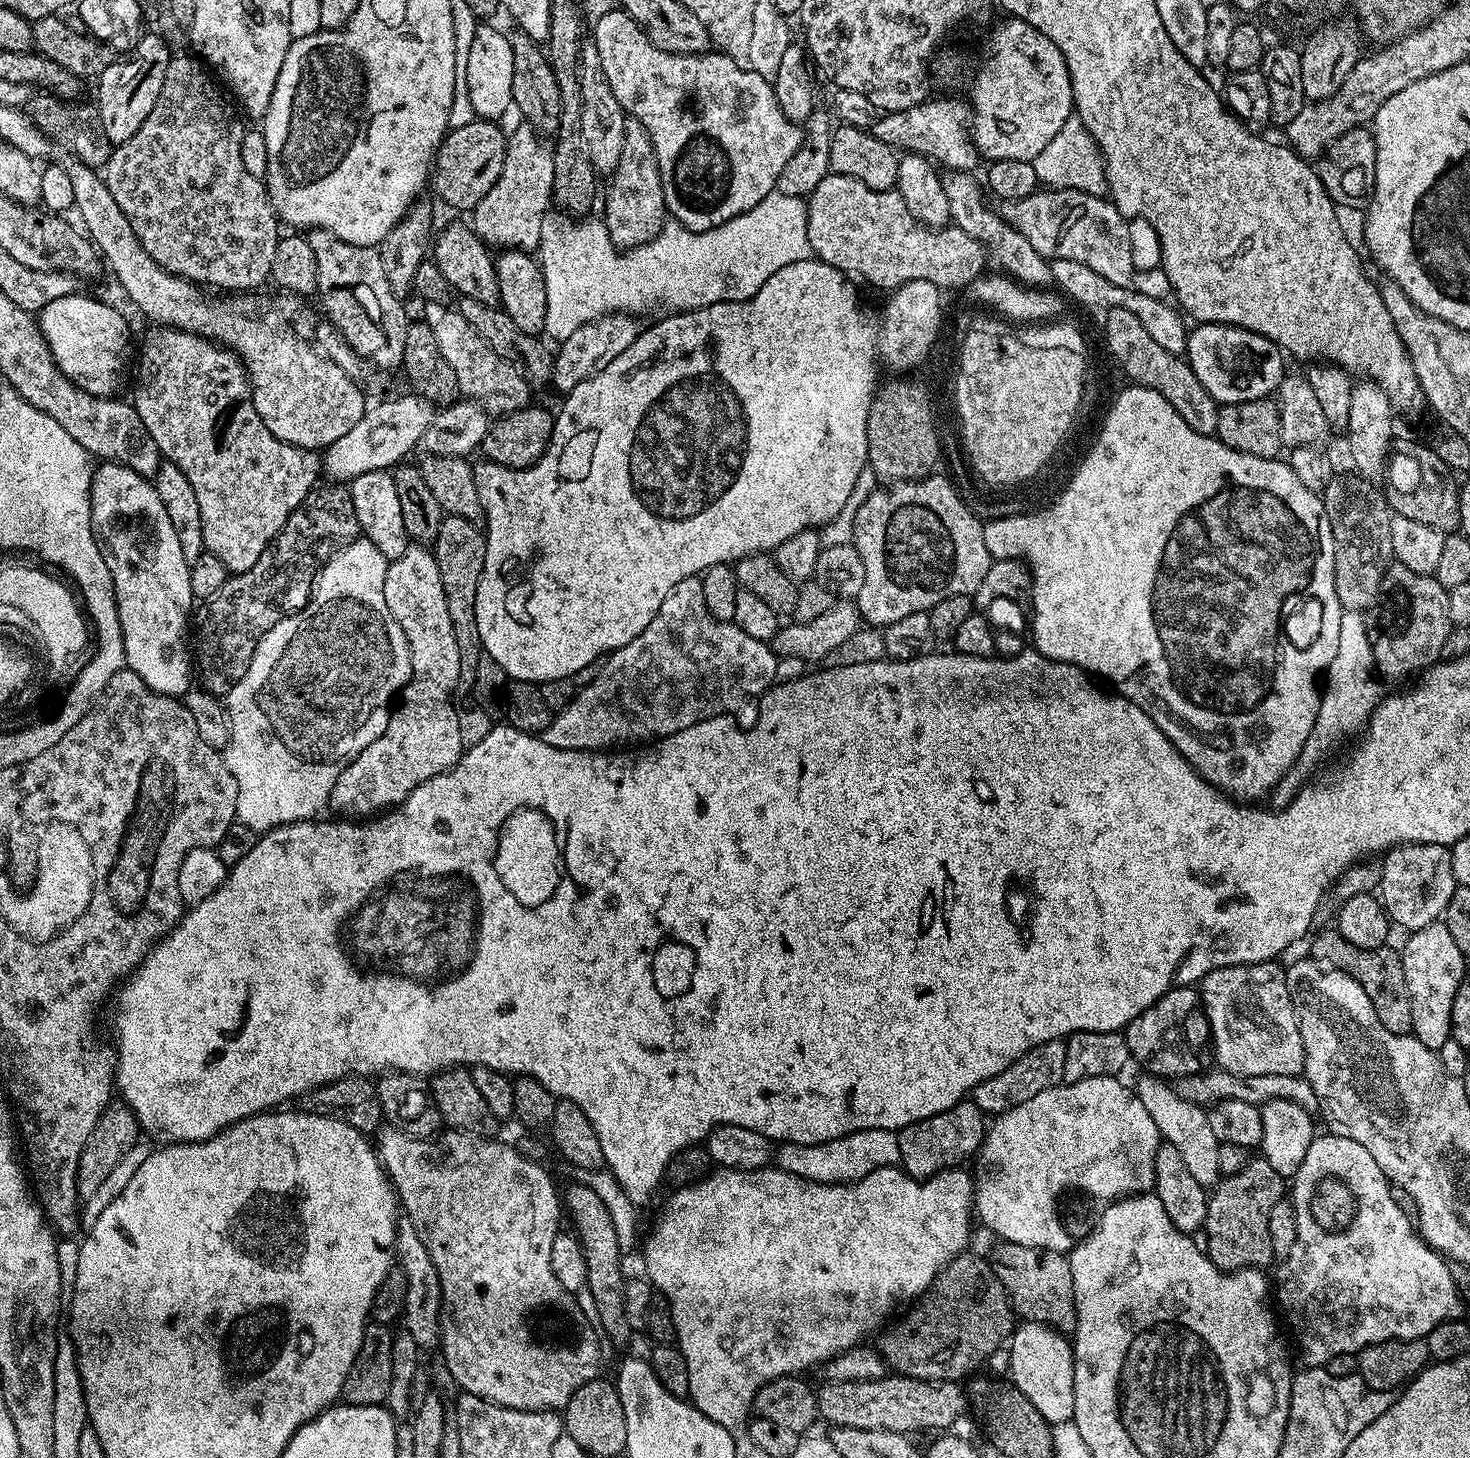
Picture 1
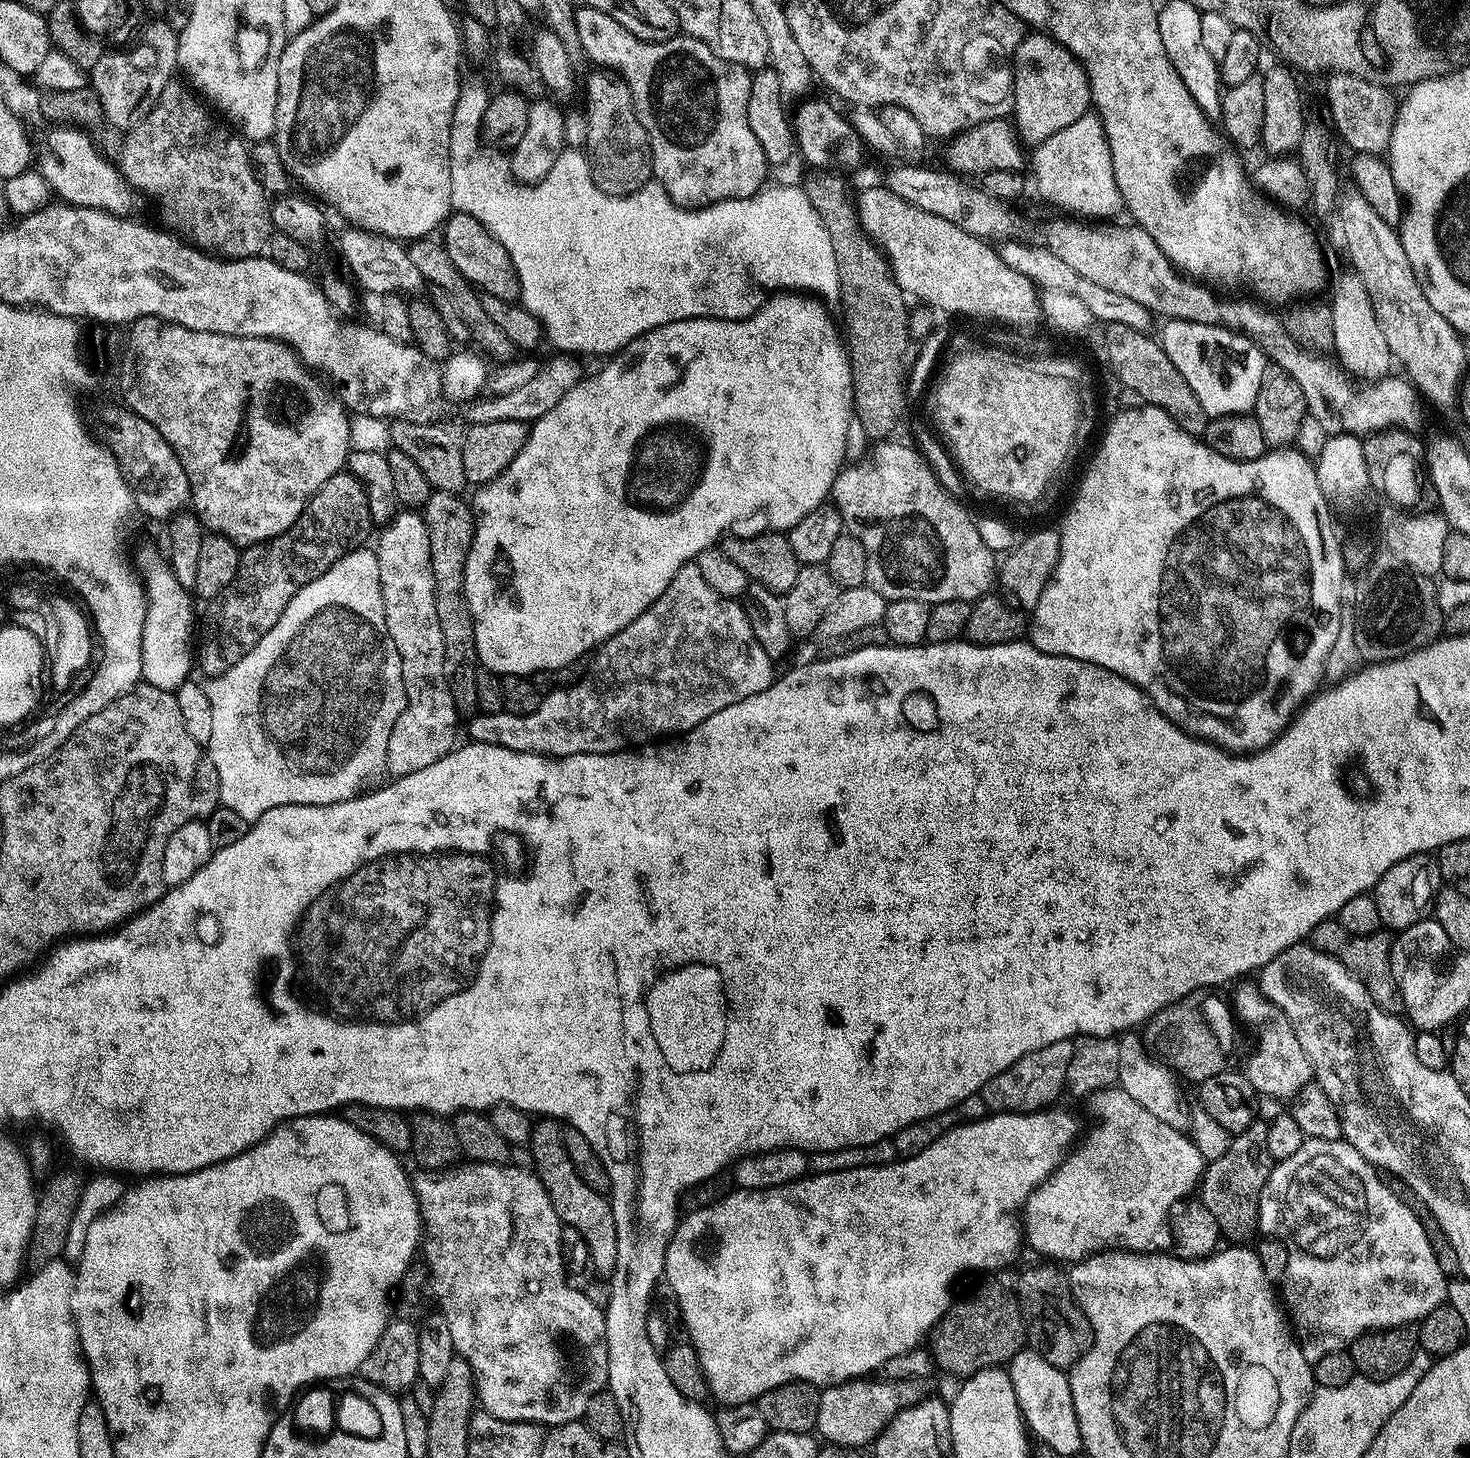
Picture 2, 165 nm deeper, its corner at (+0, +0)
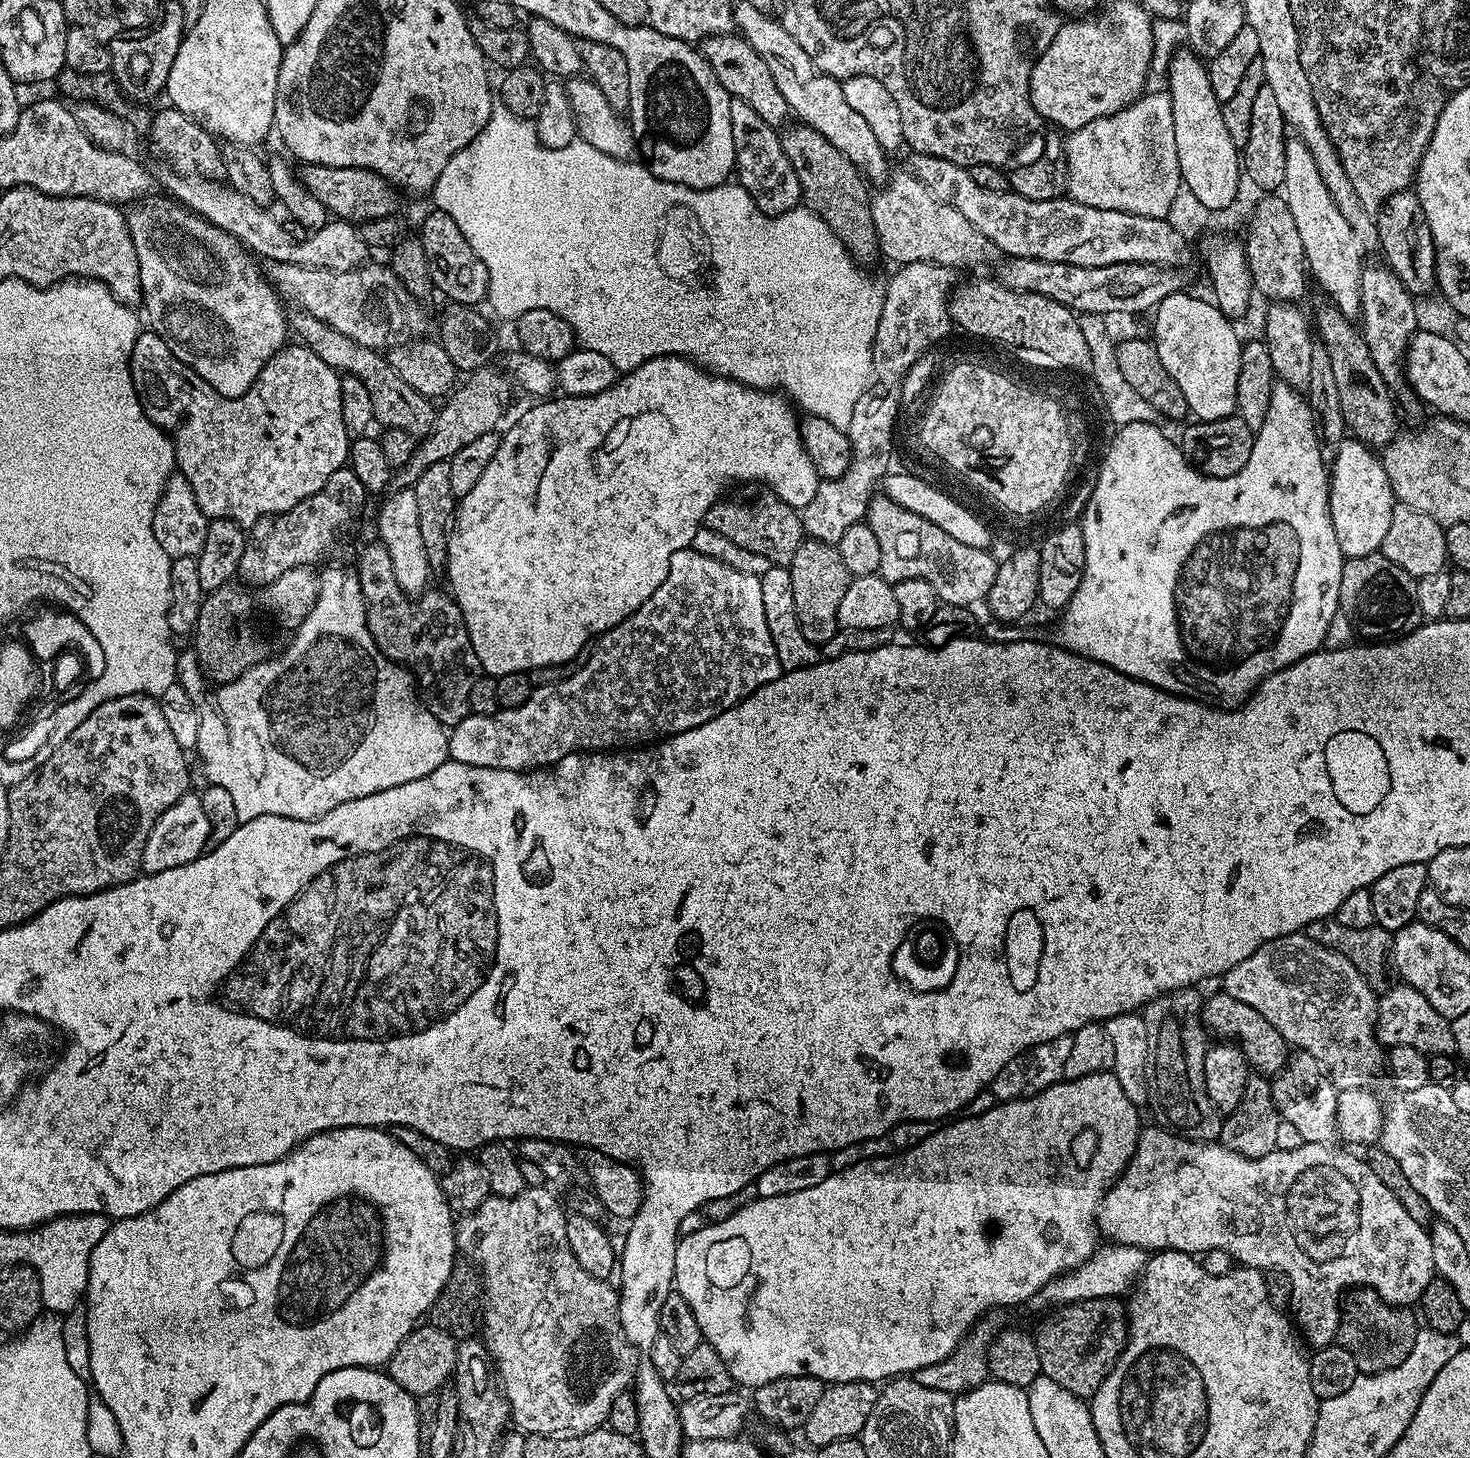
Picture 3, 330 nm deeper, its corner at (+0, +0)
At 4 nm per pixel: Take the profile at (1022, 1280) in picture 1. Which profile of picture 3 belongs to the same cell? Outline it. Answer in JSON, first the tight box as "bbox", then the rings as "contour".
{"bbox":[1034,1298,1128,1398],"contour":[[[1120,1298],[1088,1300],[1085,1304],[1065,1304],[1053,1312],[1056,1313],[1046,1317],[1044,1325],[1034,1332],[1041,1373],[1054,1378],[1054,1382],[1070,1390],[1070,1394],[1090,1398],[1096,1393],[1098,1386],[1102,1386],[1106,1374],[1110,1374],[1114,1362],[1122,1354],[1124,1343],[1128,1340],[1128,1314],[1125,1301]]]}

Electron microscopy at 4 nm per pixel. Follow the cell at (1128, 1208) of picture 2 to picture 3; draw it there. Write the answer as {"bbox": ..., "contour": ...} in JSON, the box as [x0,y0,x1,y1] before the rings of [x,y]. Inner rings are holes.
{"bbox":[1096,1126,1436,1349],"contour":[[[1163,1126],[1145,1127],[1141,1131],[1138,1142],[1136,1143],[1136,1153],[1129,1160],[1124,1171],[1112,1184],[1105,1196],[1100,1200],[1100,1205],[1096,1211],[1096,1227],[1101,1237],[1105,1236],[1105,1241],[1114,1244],[1125,1244],[1134,1248],[1142,1248],[1149,1254],[1155,1254],[1161,1250],[1171,1250],[1173,1252],[1186,1252],[1189,1254],[1203,1254],[1212,1250],[1224,1250],[1232,1256],[1237,1265],[1261,1270],[1275,1270],[1284,1272],[1292,1283],[1292,1299],[1290,1308],[1296,1311],[1294,1324],[1298,1329],[1305,1345],[1313,1349],[1325,1348],[1331,1345],[1336,1339],[1336,1331],[1340,1325],[1340,1309],[1342,1307],[1342,1293],[1357,1286],[1361,1288],[1373,1288],[1384,1299],[1387,1304],[1398,1304],[1401,1306],[1412,1306],[1419,1301],[1422,1290],[1430,1286],[1430,1282],[1436,1276],[1434,1266],[1434,1252],[1430,1246],[1428,1228],[1414,1222],[1410,1214],[1406,1214],[1406,1206],[1370,1170],[1367,1159],[1351,1156],[1343,1147],[1332,1148],[1328,1144],[1303,1144],[1298,1146],[1298,1150],[1286,1150],[1285,1152],[1274,1151],[1266,1154],[1257,1160],[1251,1160],[1238,1154],[1230,1152],[1219,1142],[1201,1142],[1198,1140],[1187,1140],[1184,1136],[1177,1136],[1175,1132]],[[1295,1186],[1296,1208],[1300,1208],[1300,1220],[1296,1220],[1296,1240],[1292,1236],[1264,1236],[1264,1228],[1268,1228],[1268,1220],[1276,1220],[1276,1208],[1272,1208],[1272,1200],[1276,1200],[1276,1192],[1288,1192],[1288,1189]]]}

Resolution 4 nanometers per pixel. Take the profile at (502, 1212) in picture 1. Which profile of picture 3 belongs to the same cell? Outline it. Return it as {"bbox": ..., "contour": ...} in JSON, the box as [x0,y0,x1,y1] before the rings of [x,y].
{"bbox":[455,1187,637,1438],"contour":[[[547,1187],[525,1188],[517,1196],[489,1196],[476,1212],[463,1213],[455,1221],[456,1250],[465,1261],[471,1262],[478,1269],[482,1281],[482,1317],[484,1316],[484,1333],[482,1339],[489,1357],[494,1365],[502,1395],[508,1402],[510,1420],[521,1433],[533,1432],[536,1438],[542,1436],[577,1436],[601,1427],[610,1414],[610,1406],[618,1394],[629,1391],[633,1383],[637,1353],[620,1325],[620,1294],[609,1281],[590,1278],[582,1266],[578,1266],[578,1258],[570,1250],[570,1242],[566,1242],[566,1222],[568,1216],[560,1209],[560,1204],[548,1193]]]}

